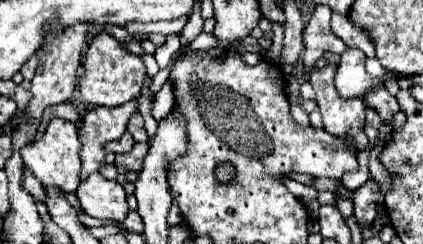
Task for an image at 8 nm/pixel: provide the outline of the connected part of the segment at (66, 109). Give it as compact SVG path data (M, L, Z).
M65 102L65 104L49 106L49 108L43 112L43 118L41 118L41 124L39 124L39 134L49 126L49 122L51 122L53 118L65 118L65 120L71 120L73 124L79 126L77 108L73 108L73 104L69 104L69 102Z

